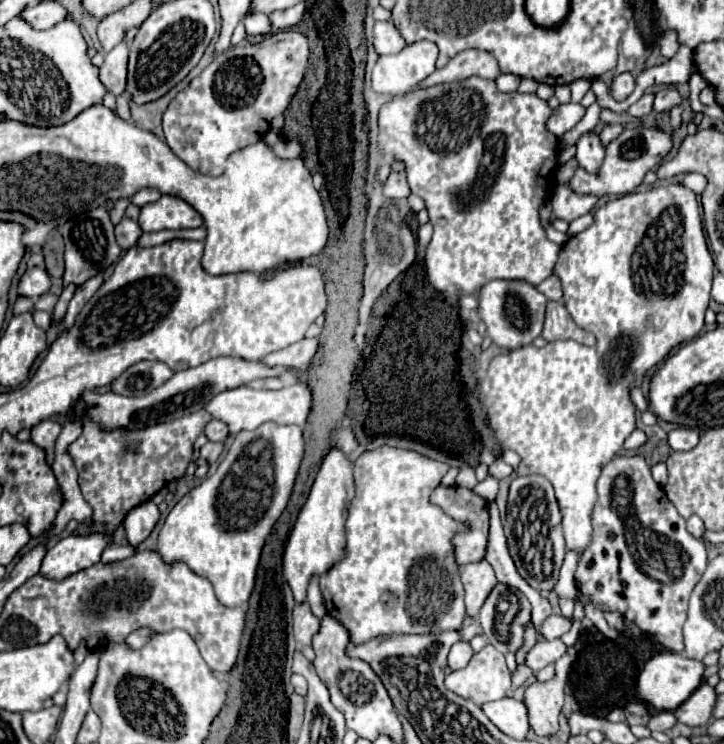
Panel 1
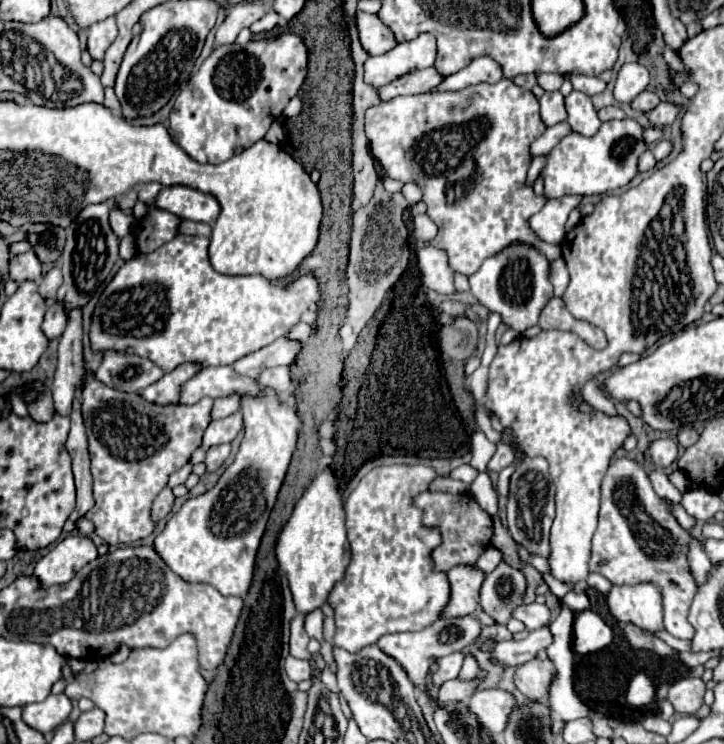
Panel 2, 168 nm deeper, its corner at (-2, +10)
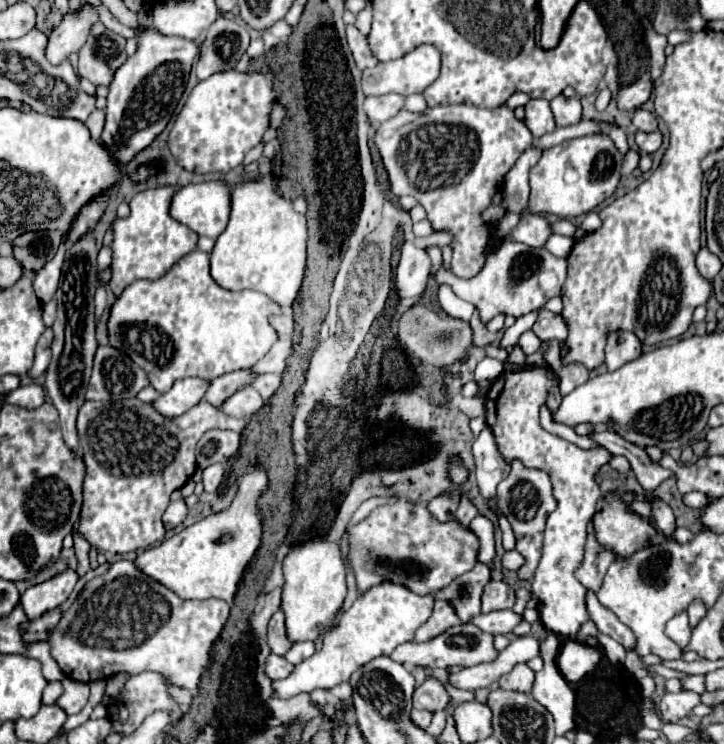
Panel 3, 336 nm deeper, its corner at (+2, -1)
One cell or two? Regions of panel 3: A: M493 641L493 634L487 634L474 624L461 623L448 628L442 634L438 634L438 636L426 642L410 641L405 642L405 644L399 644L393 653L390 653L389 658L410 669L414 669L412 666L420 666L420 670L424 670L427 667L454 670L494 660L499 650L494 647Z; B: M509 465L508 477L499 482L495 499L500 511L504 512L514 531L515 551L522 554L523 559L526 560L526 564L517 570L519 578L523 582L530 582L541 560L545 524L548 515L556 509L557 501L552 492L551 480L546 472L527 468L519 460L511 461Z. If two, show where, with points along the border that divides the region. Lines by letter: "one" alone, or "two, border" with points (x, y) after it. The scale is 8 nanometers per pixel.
A: one
B: one

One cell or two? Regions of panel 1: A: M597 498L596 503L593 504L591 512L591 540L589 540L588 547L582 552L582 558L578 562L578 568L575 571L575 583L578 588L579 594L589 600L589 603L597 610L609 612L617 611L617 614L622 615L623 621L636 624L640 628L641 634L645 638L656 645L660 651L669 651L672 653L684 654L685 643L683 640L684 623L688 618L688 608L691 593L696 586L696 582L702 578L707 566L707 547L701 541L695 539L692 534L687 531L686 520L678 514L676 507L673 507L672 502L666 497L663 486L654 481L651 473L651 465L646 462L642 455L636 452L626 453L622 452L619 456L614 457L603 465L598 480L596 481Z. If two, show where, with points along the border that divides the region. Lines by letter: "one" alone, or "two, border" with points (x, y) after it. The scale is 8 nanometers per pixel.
A: one

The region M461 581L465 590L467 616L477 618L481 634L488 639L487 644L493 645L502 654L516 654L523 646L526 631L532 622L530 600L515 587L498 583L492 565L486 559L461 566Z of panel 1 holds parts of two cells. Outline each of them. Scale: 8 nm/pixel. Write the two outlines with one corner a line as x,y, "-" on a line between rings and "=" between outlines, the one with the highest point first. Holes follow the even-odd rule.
481,559
461,566
461,581
465,590
467,616
477,618
488,595
498,583
495,571
486,559
=
497,583
481,607
477,620
481,626
481,634
488,639
487,644
493,645
502,654
516,654
523,646
526,631
532,622
532,605
520,590

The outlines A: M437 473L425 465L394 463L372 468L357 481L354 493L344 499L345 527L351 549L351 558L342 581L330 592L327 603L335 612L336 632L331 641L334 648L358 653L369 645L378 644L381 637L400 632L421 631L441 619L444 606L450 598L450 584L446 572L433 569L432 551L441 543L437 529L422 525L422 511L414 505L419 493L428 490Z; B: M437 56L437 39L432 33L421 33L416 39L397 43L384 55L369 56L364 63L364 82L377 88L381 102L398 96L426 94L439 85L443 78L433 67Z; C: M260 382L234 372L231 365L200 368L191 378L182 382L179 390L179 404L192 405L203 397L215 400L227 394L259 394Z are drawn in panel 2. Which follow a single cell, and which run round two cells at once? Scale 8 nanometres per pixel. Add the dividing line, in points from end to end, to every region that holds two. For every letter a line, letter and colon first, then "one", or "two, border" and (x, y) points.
A: one
B: two, border (432, 66), (407, 72), (377, 88)
C: one

